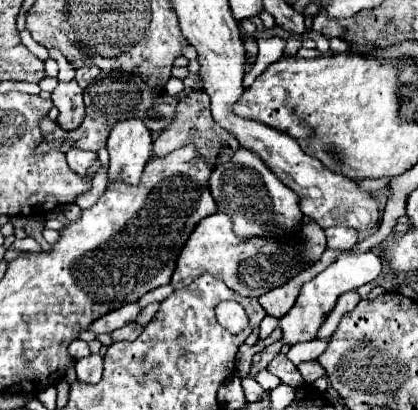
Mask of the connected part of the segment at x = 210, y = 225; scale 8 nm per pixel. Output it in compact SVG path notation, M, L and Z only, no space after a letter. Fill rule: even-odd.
M213 213L197 223L197 229L193 229L189 241L183 245L177 257L177 265L171 277L173 289L183 289L199 275L211 273L239 295L261 297L263 293L285 285L291 277L295 277L305 267L313 265L327 247L323 229L311 219L303 223L301 233L297 237L299 241L295 245L281 245L279 241L259 239L259 237L241 243L233 233L231 225L233 225L231 217L227 217L225 213Z

